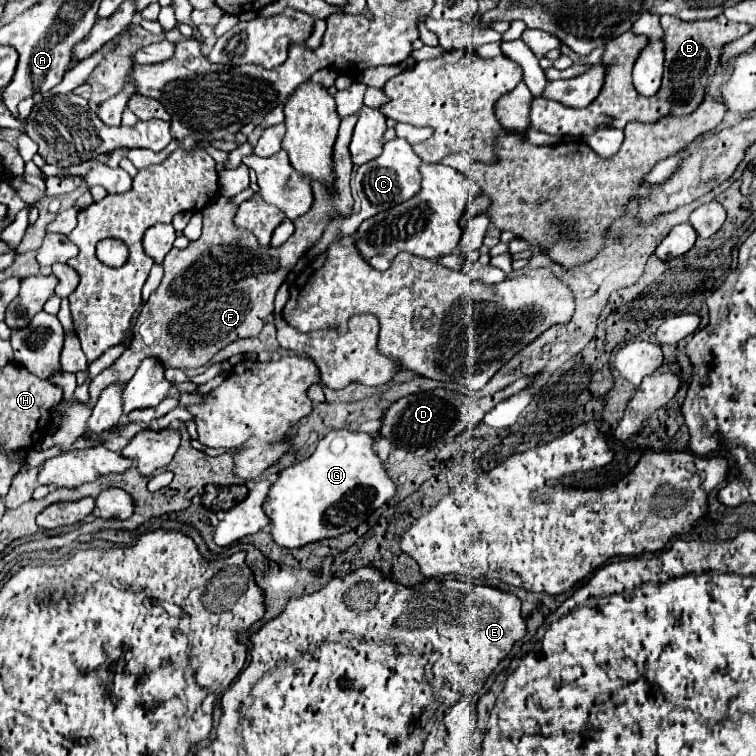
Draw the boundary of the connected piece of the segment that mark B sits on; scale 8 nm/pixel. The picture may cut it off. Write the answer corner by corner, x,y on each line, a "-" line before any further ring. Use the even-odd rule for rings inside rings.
723,14
711,20
695,20
685,22
675,16
661,16
660,22
665,30
665,72
663,72
663,84
655,96
641,96
633,82
631,82
631,70
639,56
639,50
647,44
647,38
641,34
635,34
633,30
627,30
619,38
605,44
603,60
601,64
607,66
605,70
605,84
601,88
601,94
589,104
587,108
575,110
567,108
559,102
551,102
545,98
533,100
531,104
531,128
547,132
547,134
571,134
571,136
583,136
593,134
599,128
625,128
627,122
639,120
639,122
655,122
663,116
685,116
703,102
707,78
717,74
719,68
719,50
743,34
751,30
747,24
735,24
729,22

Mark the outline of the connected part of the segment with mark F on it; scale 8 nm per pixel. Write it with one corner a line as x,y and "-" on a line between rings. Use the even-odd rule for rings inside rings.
357,114
341,118
333,152
337,192
327,196
327,190
313,184
313,206
307,214
295,220
295,234
285,244
261,246
249,230
237,228
233,218
239,204
235,204
231,198
219,194
201,210
201,238
189,244
185,250
173,248
163,260
163,280
149,296
137,318
131,348
127,348
97,378
93,378
89,384
89,402
68,409
55,435
49,439
48,435
43,437
34,447
35,450
45,451
54,446
58,446
63,453
71,450
72,443
86,431
85,422
91,416
101,392
111,384
127,384
145,358
157,358
165,368
199,368
227,344
239,338
257,336
261,332
265,320
269,314
273,314
273,298
277,288
283,284
301,254
305,254
305,250
309,250
321,238
327,222
331,222
331,212
339,212
339,218
347,218
353,212
353,198
349,190
349,176
353,170
349,142
355,122

